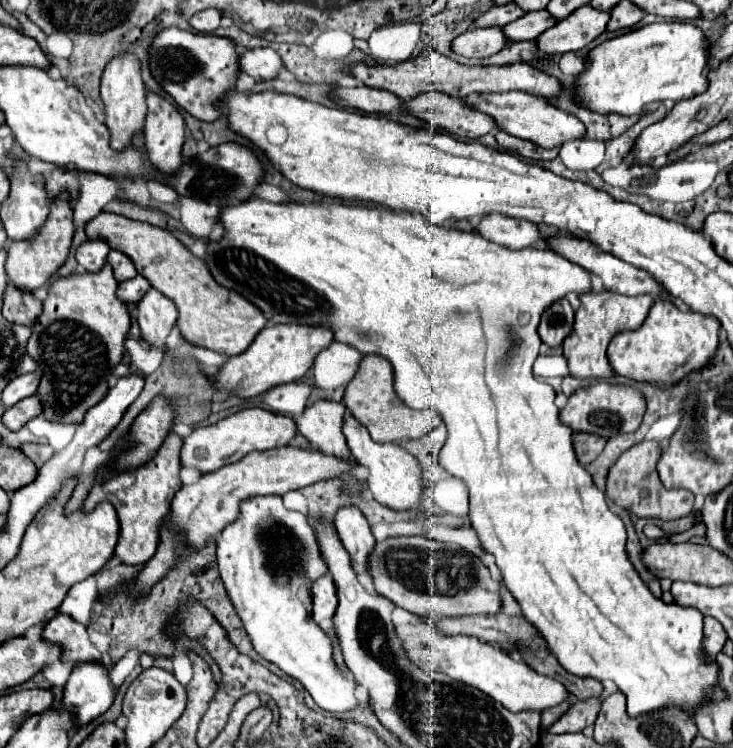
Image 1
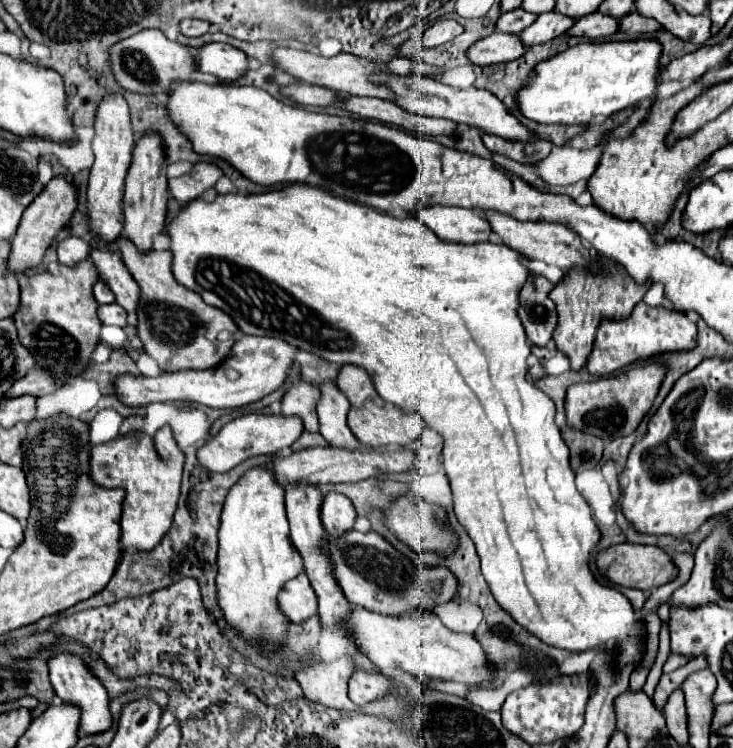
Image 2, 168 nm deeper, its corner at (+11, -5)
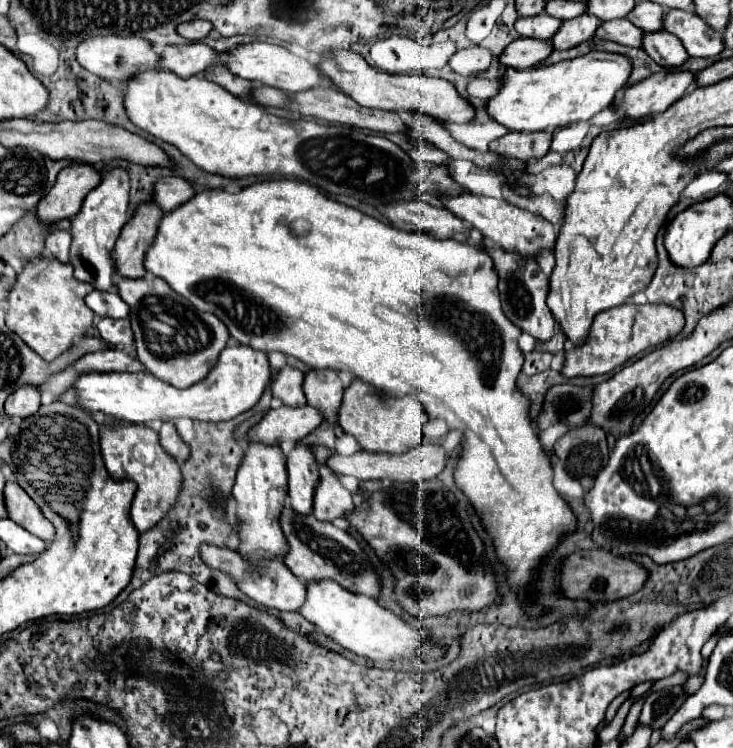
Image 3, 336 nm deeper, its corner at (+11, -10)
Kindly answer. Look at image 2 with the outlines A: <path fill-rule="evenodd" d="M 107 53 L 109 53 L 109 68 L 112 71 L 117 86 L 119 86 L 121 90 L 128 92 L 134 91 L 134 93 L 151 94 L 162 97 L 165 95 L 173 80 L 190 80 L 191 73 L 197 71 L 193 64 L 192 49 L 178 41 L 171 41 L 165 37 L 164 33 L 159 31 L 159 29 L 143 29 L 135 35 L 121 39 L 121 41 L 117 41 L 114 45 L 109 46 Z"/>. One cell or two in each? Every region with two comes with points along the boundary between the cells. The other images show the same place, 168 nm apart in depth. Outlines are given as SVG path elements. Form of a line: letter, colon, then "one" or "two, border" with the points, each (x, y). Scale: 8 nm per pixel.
A: one

